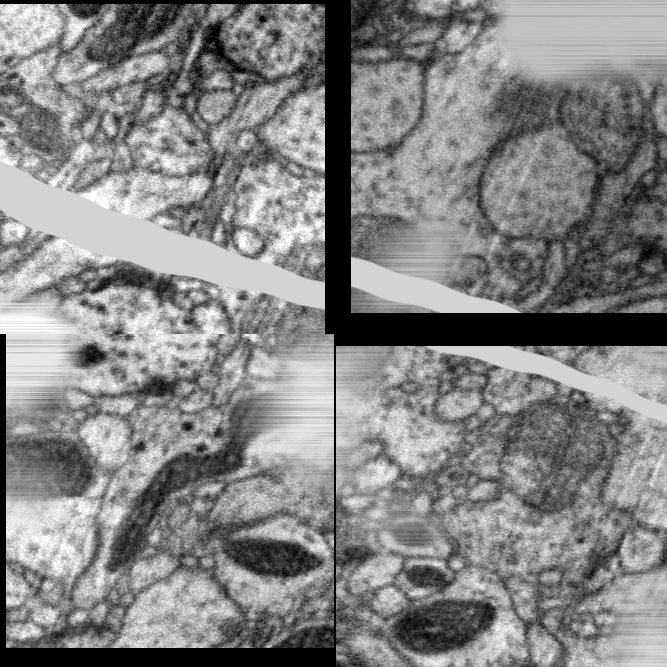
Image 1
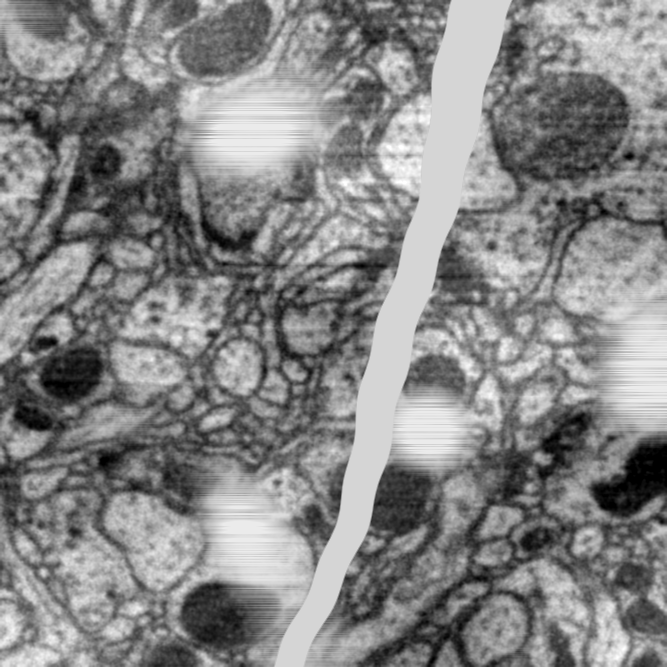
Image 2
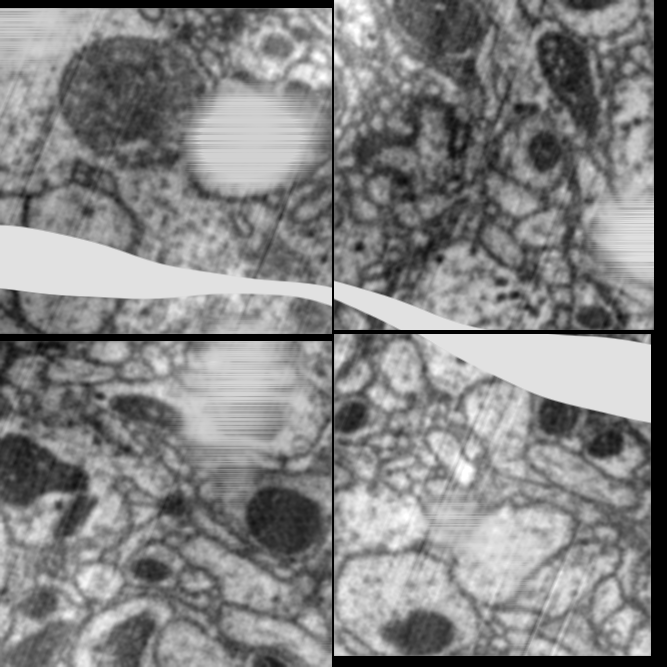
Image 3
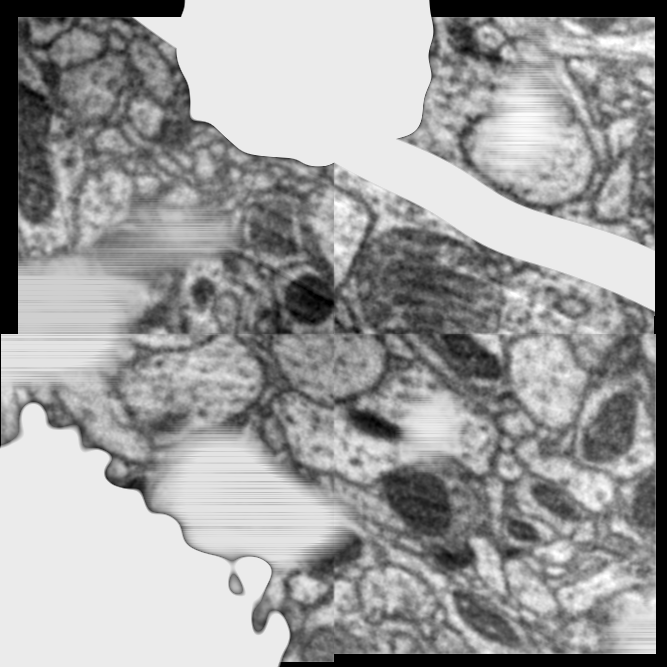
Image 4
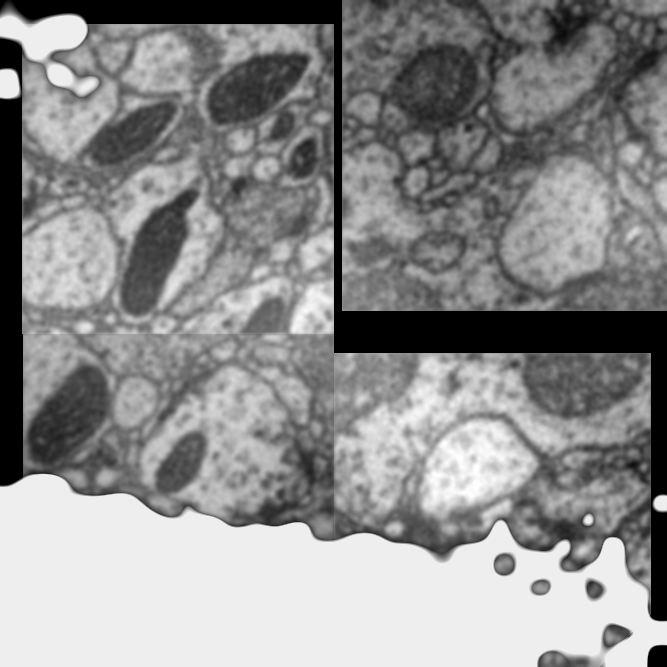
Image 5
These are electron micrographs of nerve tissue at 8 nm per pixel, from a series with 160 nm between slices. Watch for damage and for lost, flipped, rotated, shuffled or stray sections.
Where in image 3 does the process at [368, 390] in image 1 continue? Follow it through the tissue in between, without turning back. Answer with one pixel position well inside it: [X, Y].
[73, 74]

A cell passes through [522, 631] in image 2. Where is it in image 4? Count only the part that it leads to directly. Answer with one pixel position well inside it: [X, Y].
[542, 371]

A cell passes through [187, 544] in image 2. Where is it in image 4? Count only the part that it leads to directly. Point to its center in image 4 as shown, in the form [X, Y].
[176, 392]

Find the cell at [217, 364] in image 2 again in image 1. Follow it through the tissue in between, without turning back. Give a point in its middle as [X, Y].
[208, 317]

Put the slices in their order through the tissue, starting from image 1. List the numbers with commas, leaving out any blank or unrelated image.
1, 5, 4, 3, 2

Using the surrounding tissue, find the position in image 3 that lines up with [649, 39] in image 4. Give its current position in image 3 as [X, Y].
[14, 428]

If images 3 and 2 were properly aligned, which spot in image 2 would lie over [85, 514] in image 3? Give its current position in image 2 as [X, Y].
[582, 493]

